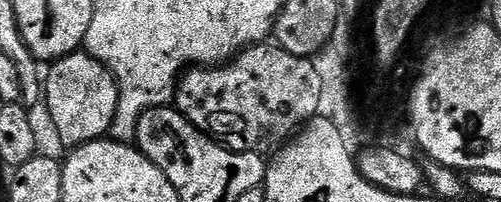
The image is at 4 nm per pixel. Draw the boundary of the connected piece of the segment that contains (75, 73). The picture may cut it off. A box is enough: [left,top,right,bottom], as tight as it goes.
[42,53,120,149]

